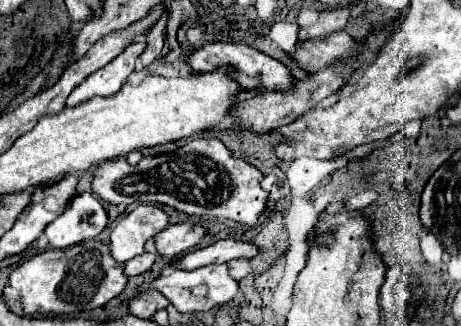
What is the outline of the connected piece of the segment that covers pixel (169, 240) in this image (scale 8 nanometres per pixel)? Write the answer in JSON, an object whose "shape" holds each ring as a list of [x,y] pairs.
{"shape":[[[185,221],[185,223],[169,225],[165,231],[155,235],[155,243],[157,243],[159,253],[165,259],[173,259],[173,257],[185,253],[187,249],[195,247],[205,235],[207,235],[207,227],[205,225],[193,223],[193,221]]]}

